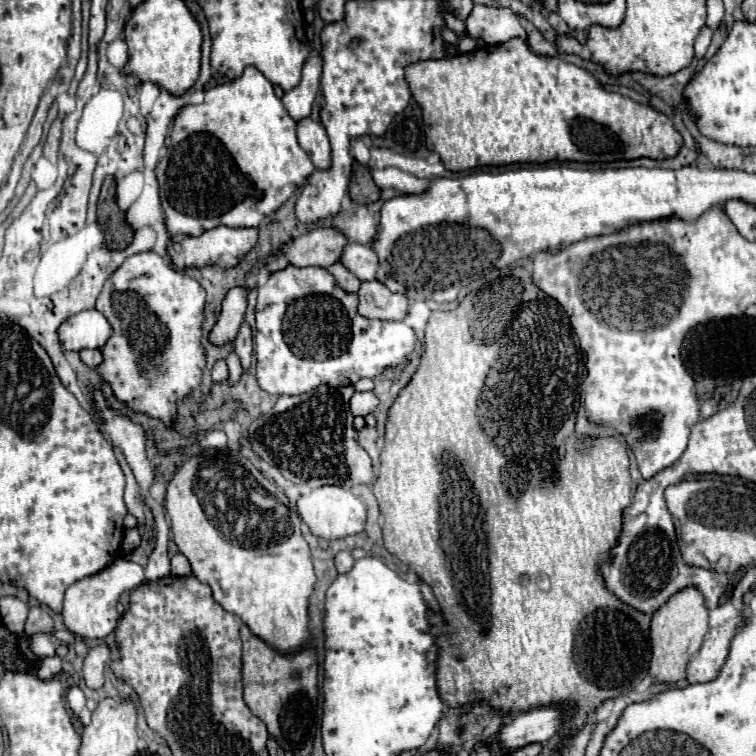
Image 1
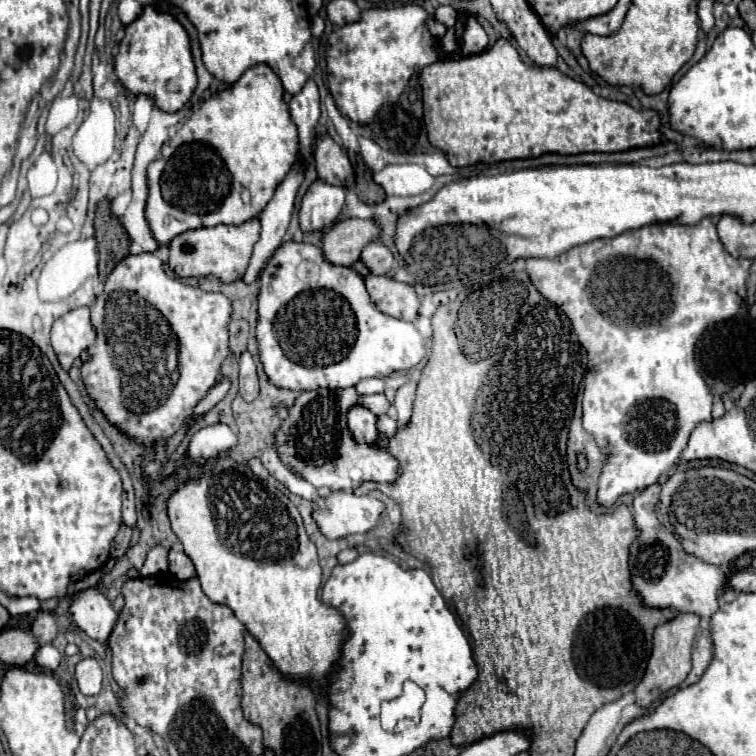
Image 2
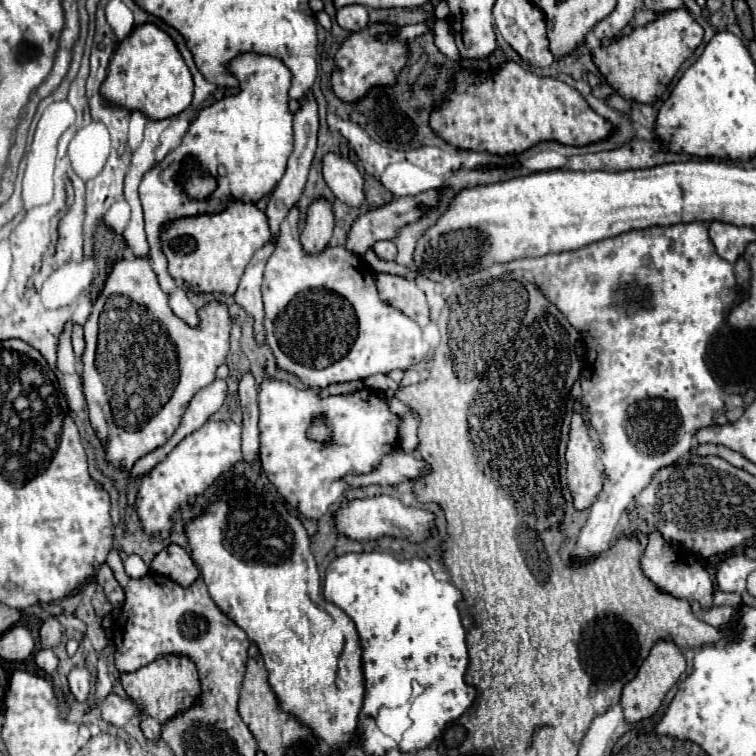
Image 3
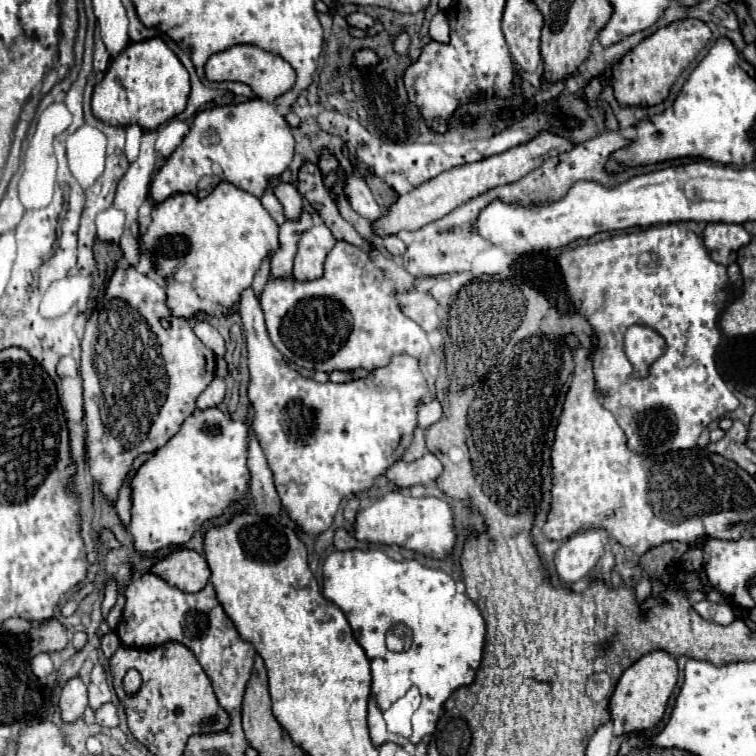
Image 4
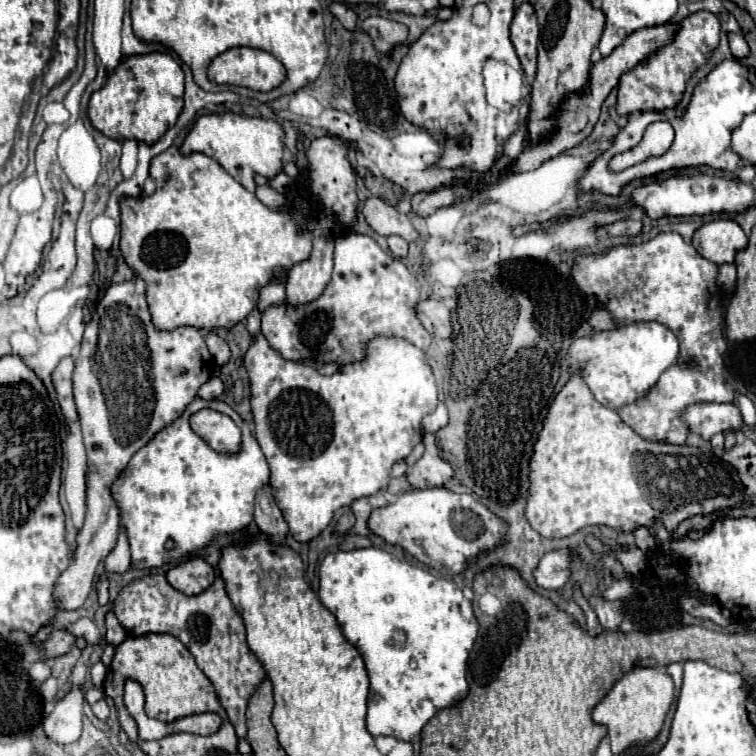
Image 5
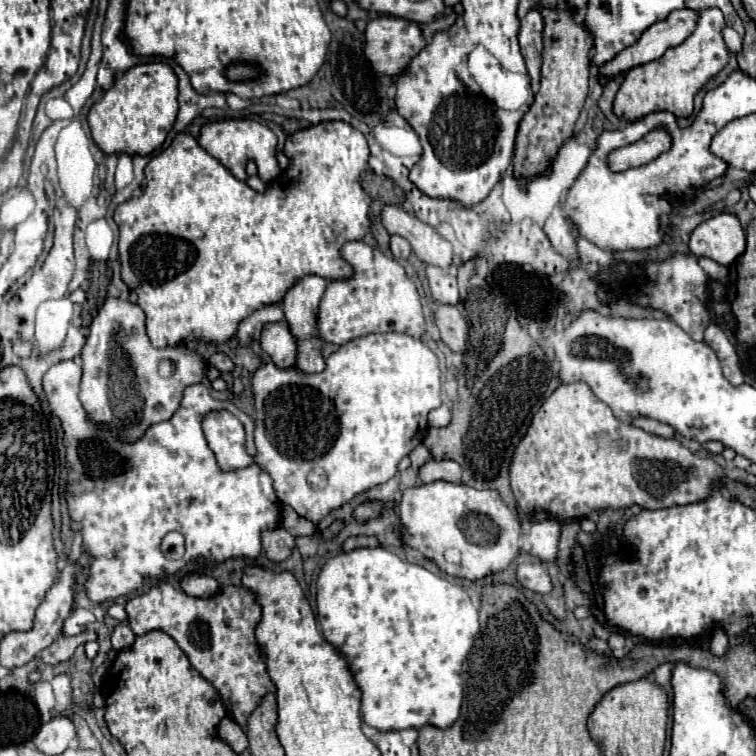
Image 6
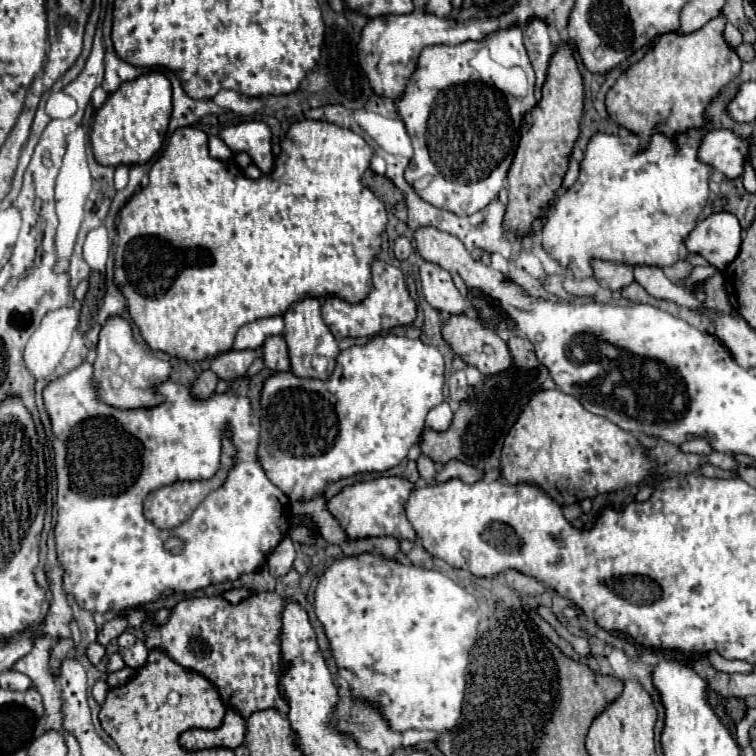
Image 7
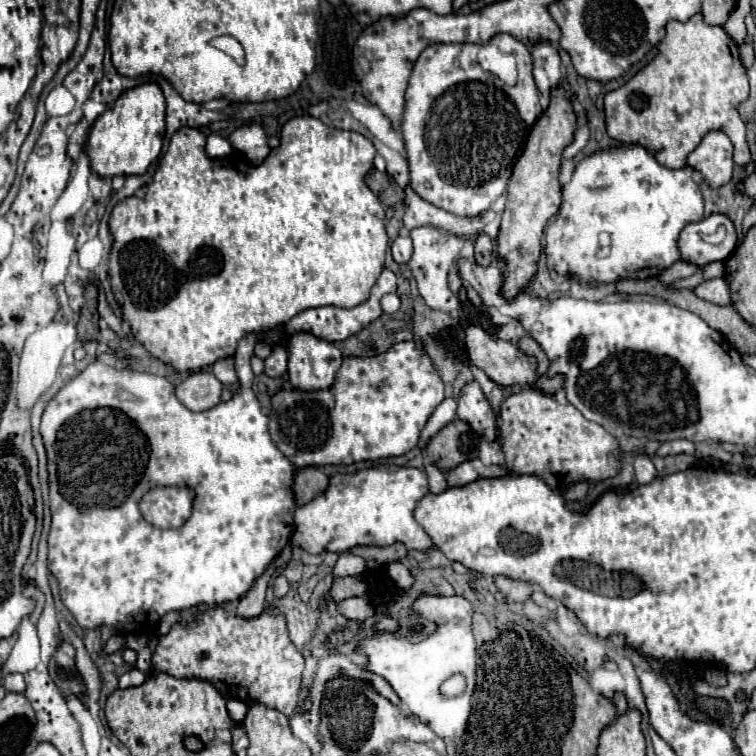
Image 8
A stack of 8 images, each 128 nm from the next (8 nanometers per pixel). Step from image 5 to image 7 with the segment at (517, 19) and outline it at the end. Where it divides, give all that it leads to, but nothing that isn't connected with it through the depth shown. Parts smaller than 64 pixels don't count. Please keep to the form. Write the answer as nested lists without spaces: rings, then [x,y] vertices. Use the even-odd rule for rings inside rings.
[[[534,18],[524,26],[524,46],[530,56],[532,68],[536,72],[536,88],[544,84],[546,70],[548,70],[548,60],[554,52],[554,46],[548,36],[548,26],[544,20]]]

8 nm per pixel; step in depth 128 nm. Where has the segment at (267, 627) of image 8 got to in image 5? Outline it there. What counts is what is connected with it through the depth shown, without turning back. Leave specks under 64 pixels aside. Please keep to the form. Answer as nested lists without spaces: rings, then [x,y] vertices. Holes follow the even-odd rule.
[[[148,574],[126,584],[112,608],[130,636],[144,636],[148,632],[176,636],[192,652],[198,668],[214,684],[228,718],[236,720],[236,732],[246,736],[246,704],[264,678],[264,668],[246,644],[242,618],[226,596],[224,580],[220,576],[216,576],[214,584],[202,594],[186,596],[174,590],[164,574]]]

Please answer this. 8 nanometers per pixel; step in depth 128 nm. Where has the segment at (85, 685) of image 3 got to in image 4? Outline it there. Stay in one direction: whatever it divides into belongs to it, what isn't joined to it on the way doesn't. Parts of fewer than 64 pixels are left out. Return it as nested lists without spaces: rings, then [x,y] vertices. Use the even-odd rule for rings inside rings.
[[[74,676],[70,678],[64,688],[62,688],[62,696],[60,696],[60,708],[62,708],[62,720],[64,722],[76,722],[78,718],[84,716],[84,710],[88,706],[88,692],[84,682]]]

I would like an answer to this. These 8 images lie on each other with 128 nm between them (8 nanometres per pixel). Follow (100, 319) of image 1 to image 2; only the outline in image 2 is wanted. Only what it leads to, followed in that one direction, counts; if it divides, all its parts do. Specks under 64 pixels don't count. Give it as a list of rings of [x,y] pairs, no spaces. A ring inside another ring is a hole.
[[[88,308],[70,310],[52,326],[52,346],[64,370],[70,370],[80,352],[90,348],[94,340],[96,328],[92,326]]]

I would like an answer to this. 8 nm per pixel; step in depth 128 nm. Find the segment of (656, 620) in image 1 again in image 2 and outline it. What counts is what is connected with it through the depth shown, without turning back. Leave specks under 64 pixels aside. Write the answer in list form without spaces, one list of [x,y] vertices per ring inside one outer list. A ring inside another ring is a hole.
[[[680,612],[672,620],[656,626],[654,630],[654,648],[652,656],[646,666],[646,674],[642,682],[636,686],[636,702],[644,708],[648,708],[660,694],[664,694],[670,688],[676,688],[682,684],[690,672],[690,656],[692,656],[692,642],[696,636],[696,630],[700,626],[700,618],[690,612]]]

